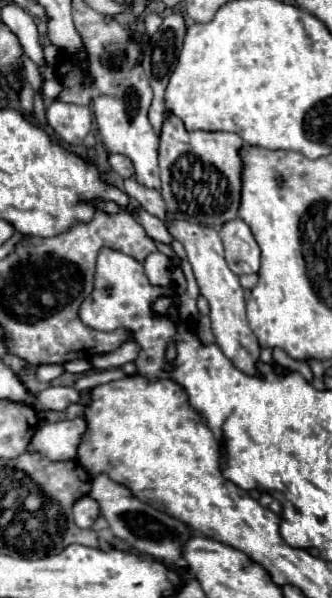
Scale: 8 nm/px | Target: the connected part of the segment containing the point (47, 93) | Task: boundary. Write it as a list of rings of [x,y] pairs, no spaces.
[[[57,79],[45,81],[43,87],[41,87],[41,95],[43,95],[45,99],[55,99],[55,97],[59,95],[59,91],[61,91],[61,83],[59,83]]]

